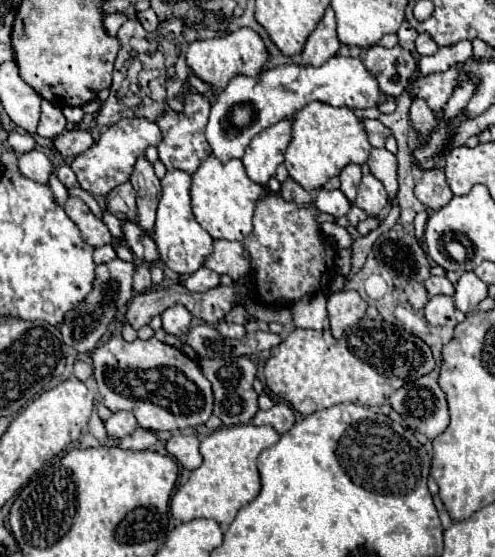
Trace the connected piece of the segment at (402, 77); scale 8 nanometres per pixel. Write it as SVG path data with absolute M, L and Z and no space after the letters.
M380 45L370 47L364 55L364 67L376 75L380 91L390 97L400 97L416 73L414 57L400 45L392 49Z

